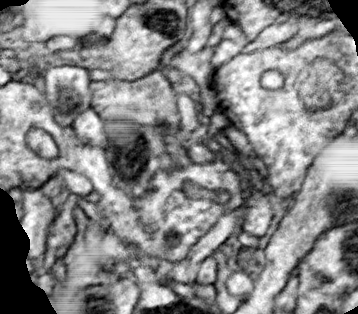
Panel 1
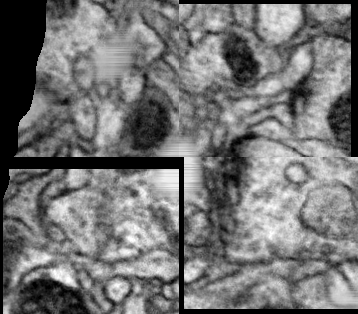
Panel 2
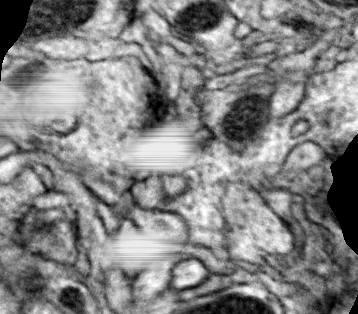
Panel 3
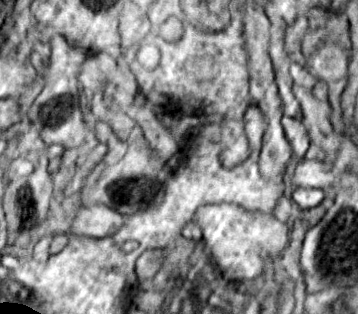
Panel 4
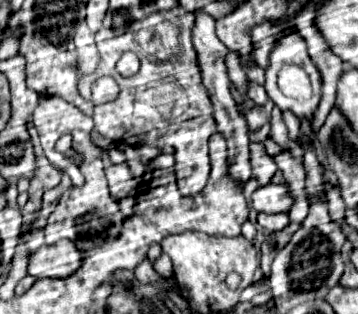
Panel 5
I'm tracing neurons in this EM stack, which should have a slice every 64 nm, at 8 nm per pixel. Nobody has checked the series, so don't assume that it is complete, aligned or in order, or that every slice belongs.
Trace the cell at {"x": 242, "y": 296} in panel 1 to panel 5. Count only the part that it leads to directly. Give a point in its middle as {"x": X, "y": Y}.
{"x": 271, "y": 198}

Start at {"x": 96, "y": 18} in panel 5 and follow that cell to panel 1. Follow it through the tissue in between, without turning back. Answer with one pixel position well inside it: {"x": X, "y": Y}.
{"x": 273, "y": 36}

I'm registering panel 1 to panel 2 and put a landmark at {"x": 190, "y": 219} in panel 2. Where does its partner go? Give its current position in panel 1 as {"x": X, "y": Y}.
{"x": 223, "y": 185}

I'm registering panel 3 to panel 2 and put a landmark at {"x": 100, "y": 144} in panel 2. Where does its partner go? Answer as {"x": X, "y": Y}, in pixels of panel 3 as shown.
{"x": 269, "y": 173}

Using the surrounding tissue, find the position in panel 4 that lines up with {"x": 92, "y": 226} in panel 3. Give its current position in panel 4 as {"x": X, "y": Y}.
{"x": 301, "y": 88}

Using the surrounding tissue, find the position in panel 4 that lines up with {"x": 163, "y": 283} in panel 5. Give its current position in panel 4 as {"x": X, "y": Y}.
{"x": 190, "y": 248}

